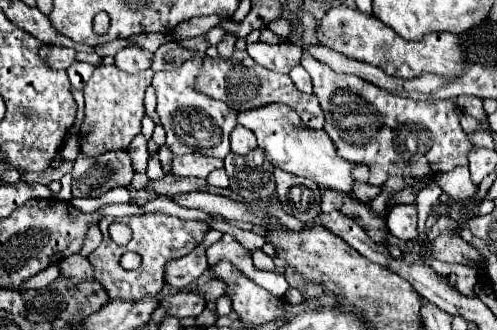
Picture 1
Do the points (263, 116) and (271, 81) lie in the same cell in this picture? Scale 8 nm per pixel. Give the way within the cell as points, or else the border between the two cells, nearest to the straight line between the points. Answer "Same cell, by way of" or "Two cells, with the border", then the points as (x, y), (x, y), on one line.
Two cells, with the border (239, 112), (263, 107), (270, 103), (279, 103), (294, 109), (302, 118), (304, 125), (308, 125), (312, 129), (323, 128)

